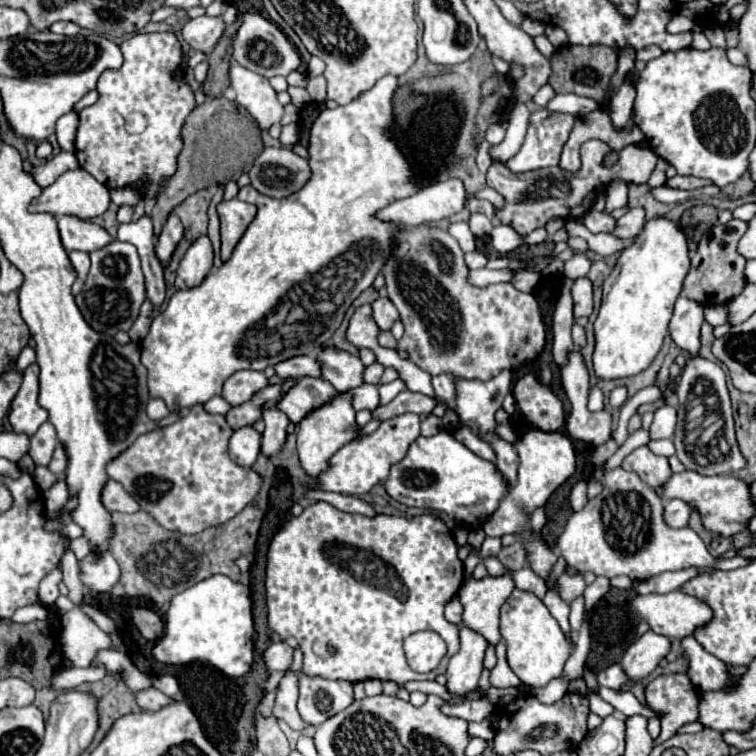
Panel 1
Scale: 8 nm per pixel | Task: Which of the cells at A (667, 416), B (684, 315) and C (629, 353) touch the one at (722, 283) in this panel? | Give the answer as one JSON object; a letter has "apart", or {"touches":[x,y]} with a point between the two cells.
{"A":"apart","B":{"touches":[693,299]},"C":{"touches":[687,273]}}

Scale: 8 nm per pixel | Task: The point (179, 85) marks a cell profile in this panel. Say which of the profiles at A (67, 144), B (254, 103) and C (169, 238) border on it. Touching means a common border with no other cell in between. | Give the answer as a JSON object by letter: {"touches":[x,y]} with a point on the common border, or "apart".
{"A":{"touches":[76,132]},"B":"apart","C":"apart"}

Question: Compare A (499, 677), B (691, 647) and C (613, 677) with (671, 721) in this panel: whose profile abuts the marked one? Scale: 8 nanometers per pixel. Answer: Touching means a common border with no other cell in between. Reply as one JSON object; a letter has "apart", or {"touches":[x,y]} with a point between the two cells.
{"A":"apart","B":{"touches":[693,683]},"C":"apart"}

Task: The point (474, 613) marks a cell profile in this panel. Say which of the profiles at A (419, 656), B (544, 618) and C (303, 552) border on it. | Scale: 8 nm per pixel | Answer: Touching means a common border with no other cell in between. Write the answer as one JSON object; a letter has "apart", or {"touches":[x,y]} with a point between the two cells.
{"A":"apart","B":{"touches":[499,612]},"C":{"touches":[460,587]}}

